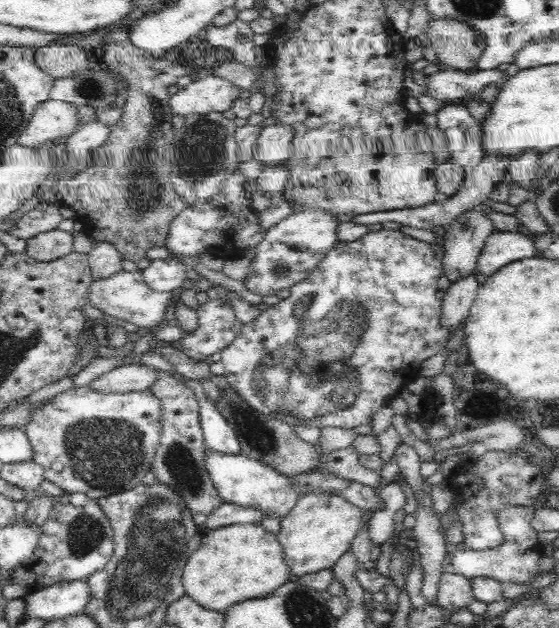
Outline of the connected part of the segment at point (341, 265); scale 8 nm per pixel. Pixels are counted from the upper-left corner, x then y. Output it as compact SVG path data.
M401 229L369 231L353 242L334 242L325 258L317 264L311 274L304 280L291 288L291 296L269 305L269 309L261 311L255 321L242 326L241 333L233 340L230 346L222 351L224 364L224 376L227 383L251 408L261 414L273 416L290 425L322 424L337 426L337 428L357 428L361 424L368 424L373 420L373 415L386 403L397 397L402 389L407 388L413 380L420 376L421 363L435 356L452 337L452 331L440 326L442 315L441 304L447 289L449 288L449 277L443 271L443 254L445 251L438 243L429 244L421 242L405 233Z

